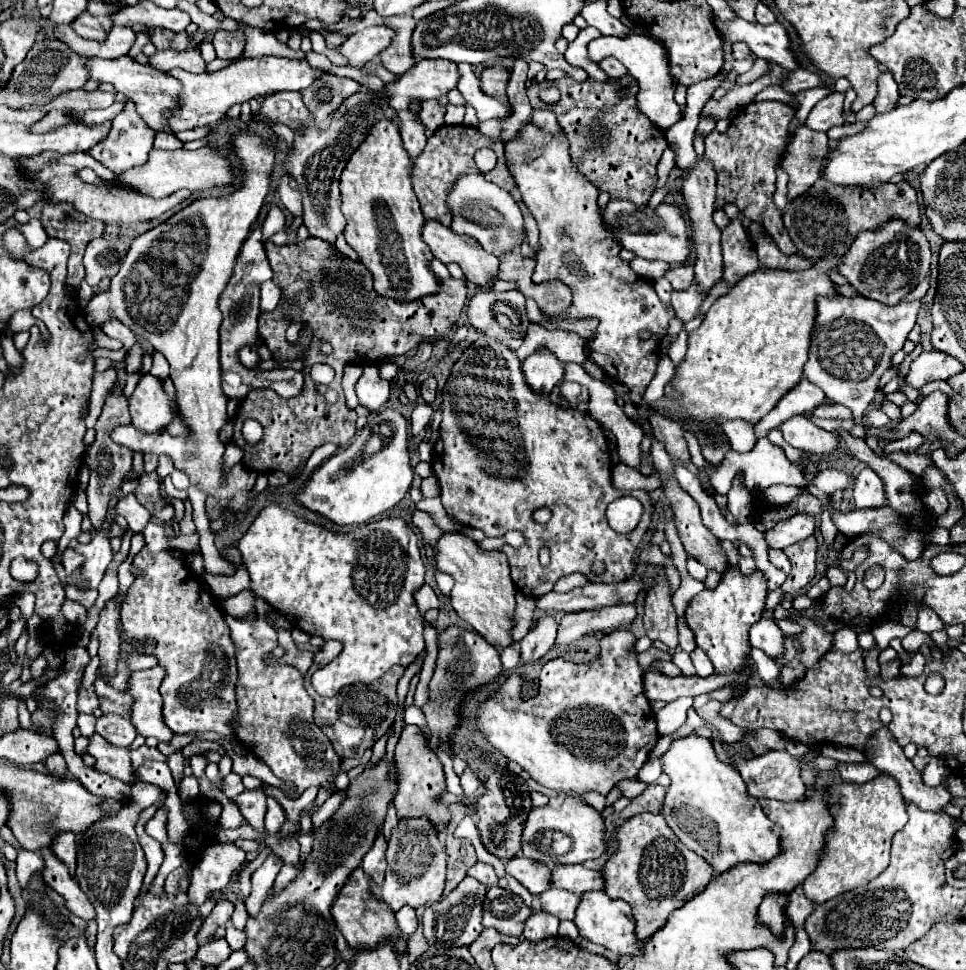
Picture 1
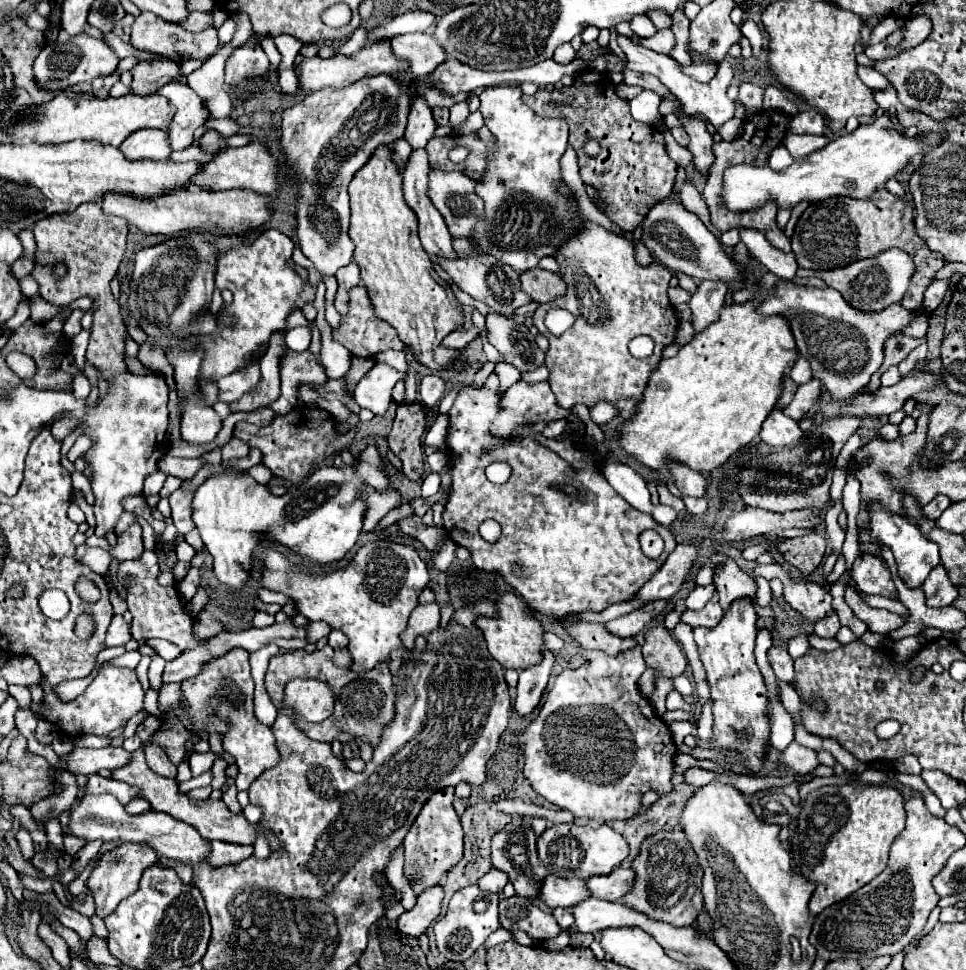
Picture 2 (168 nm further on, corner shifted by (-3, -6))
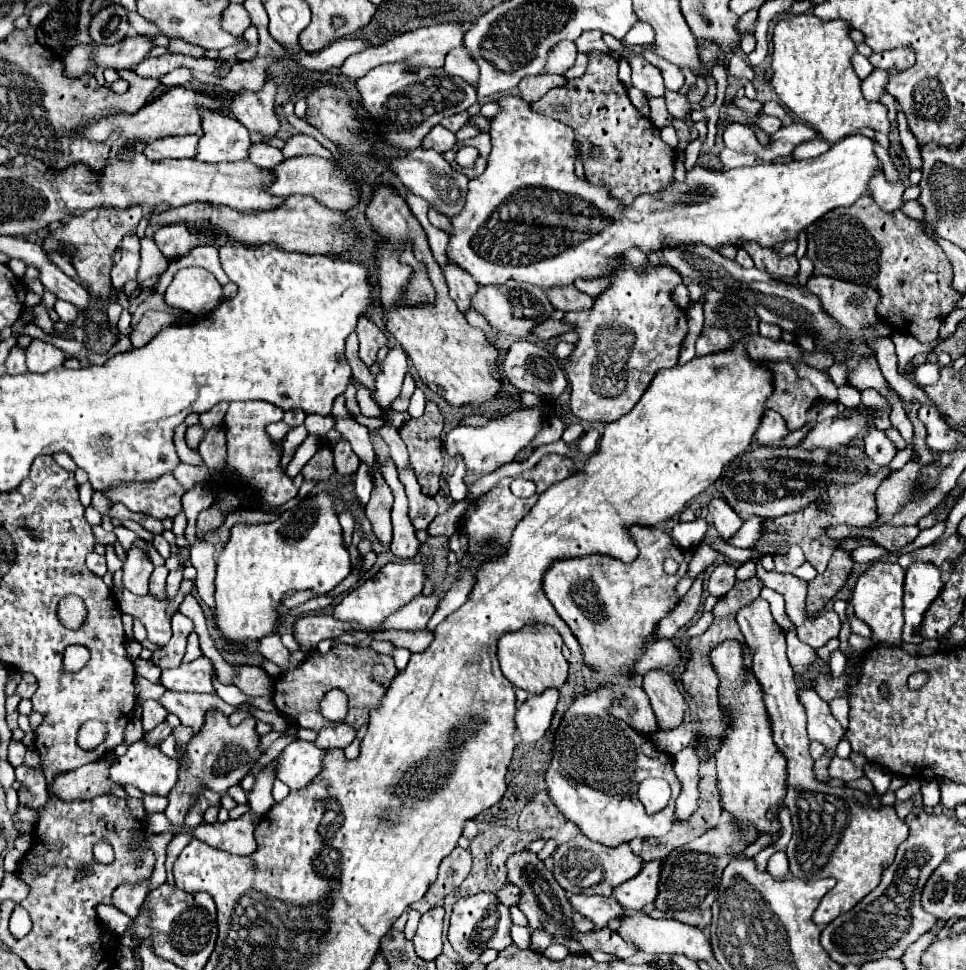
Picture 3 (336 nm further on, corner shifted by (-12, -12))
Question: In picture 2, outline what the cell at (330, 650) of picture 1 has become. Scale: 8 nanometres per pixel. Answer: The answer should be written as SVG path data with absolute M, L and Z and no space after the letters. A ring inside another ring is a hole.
M324 646L322 650L314 650L312 653L306 650L292 650L286 654L278 654L270 658L270 666L266 672L266 690L270 694L270 700L274 702L277 710L283 707L283 695L286 683L293 678L316 678L332 686L336 694L336 708L330 718L326 718L320 724L307 722L299 716L295 717L297 725L308 738L316 742L334 742L340 740L342 744L352 742L356 738L368 742L370 746L378 744L378 736L384 728L394 718L394 680L388 670L388 664L378 664L366 674L354 674L350 670L352 666L352 656L348 648L332 648Z

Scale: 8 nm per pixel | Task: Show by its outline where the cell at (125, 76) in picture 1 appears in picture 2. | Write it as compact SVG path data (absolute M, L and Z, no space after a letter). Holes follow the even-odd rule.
M168 82L162 88L158 88L158 94L166 96L170 104L176 108L176 116L168 130L172 150L184 150L192 146L192 134L196 128L204 126L212 118L210 110L186 82Z

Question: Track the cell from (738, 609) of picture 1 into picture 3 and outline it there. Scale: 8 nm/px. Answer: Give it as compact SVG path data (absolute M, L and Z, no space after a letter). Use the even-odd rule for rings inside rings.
M725 640L709 654L711 666L719 676L719 704L725 714L725 732L721 746L715 752L717 780L721 792L721 806L733 814L739 824L753 824L759 832L771 832L777 840L781 824L767 820L767 810L775 808L785 798L787 762L773 742L771 720L763 700L763 686L743 664L743 644Z

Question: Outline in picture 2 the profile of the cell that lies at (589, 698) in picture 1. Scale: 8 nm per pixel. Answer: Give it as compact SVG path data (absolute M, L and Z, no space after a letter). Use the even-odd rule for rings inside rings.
M640 646L632 648L632 652L620 652L616 658L608 658L604 652L588 652L586 654L588 662L584 666L580 666L578 670L564 670L558 678L556 678L556 684L554 688L548 692L548 698L538 714L538 718L522 732L518 734L518 740L522 744L522 750L524 750L524 756L526 756L526 762L524 762L524 776L528 778L528 782L532 784L532 788L544 796L548 802L552 802L554 806L562 808L562 810L568 810L574 814L574 818L588 818L588 820L598 820L598 822L610 822L610 820L628 820L628 818L634 818L636 814L644 812L644 806L642 806L642 794L648 792L648 790L654 790L658 792L658 796L664 796L668 792L672 792L672 768L674 768L674 754L676 754L676 746L672 742L672 734L670 734L670 728L654 714L650 702L640 694L638 690L638 678L642 676L642 672L646 670L644 666L644 660L642 660L642 652L640 652Z

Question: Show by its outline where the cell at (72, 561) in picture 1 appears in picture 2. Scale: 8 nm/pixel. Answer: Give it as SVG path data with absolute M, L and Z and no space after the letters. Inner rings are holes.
M86 544L78 546L76 554L78 554L78 560L80 560L82 564L90 566L90 568L92 568L94 572L98 572L98 574L106 574L106 570L108 570L108 566L110 566L110 562L112 562L112 556L110 556L108 550L90 548L90 546L86 546Z

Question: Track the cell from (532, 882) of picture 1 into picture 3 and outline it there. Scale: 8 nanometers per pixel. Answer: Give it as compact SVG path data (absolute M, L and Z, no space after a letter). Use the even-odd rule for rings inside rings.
M573 894L573 896L569 896L569 902L575 912L583 914L585 918L591 918L595 928L603 928L611 920L615 920L623 914L623 908L613 898L605 898L599 894L595 894L595 896Z

